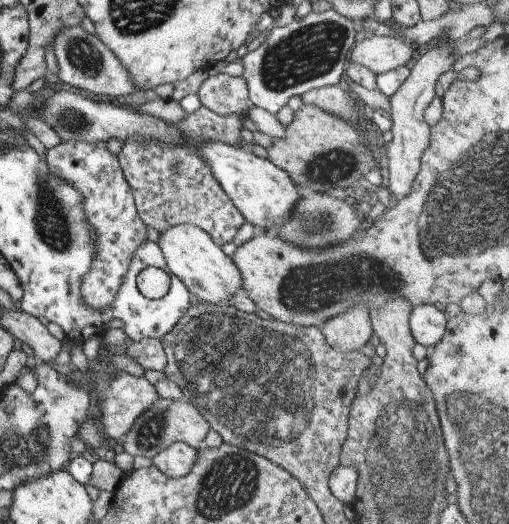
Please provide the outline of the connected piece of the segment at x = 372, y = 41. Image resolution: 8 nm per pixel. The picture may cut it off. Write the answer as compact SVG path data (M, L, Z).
M368 34L350 50L348 58L378 75L405 66L412 58L412 48L411 43L397 37Z

